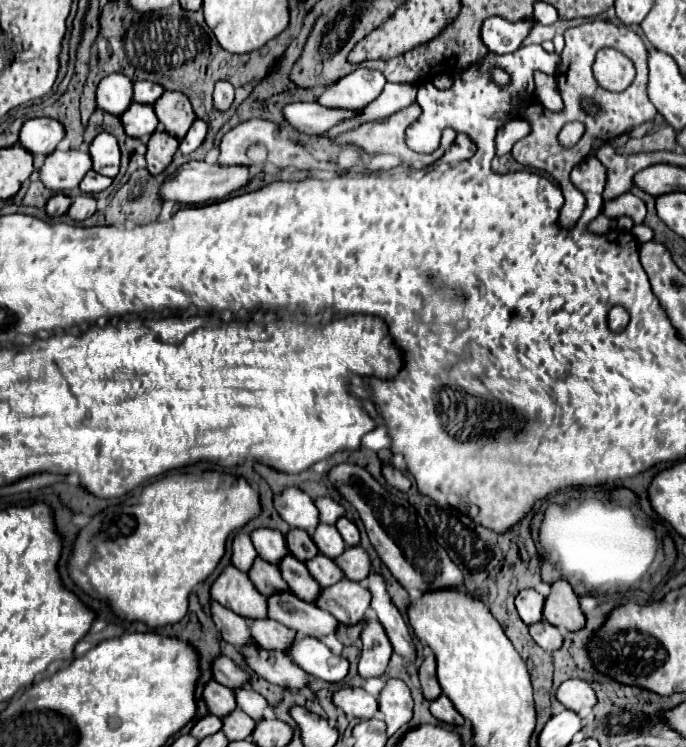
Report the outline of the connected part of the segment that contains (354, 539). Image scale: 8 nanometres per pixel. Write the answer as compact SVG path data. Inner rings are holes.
M342 518L342 520L336 522L336 528L340 530L340 534L342 534L342 538L344 538L344 542L348 546L360 544L360 532L358 532L358 528L356 528L354 522L350 522L348 518Z

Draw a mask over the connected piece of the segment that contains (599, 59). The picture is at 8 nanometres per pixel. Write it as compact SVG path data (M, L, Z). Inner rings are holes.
M602 48L596 54L596 60L594 60L592 68L594 68L594 78L606 90L622 92L632 82L632 78L626 78L626 72L618 70L618 58L610 58L608 48Z

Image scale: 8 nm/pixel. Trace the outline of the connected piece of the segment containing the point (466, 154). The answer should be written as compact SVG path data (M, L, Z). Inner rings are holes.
M458 134L454 144L450 146L450 150L444 154L446 158L446 164L452 164L452 162L462 162L462 160L468 160L476 154L476 144L474 140L468 136L468 134Z

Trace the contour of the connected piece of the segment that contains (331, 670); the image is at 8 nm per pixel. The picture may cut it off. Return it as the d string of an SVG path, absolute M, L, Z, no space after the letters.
M316 638L296 640L290 646L288 654L300 668L304 668L314 678L326 682L342 682L348 676L348 660L332 654L330 648Z

